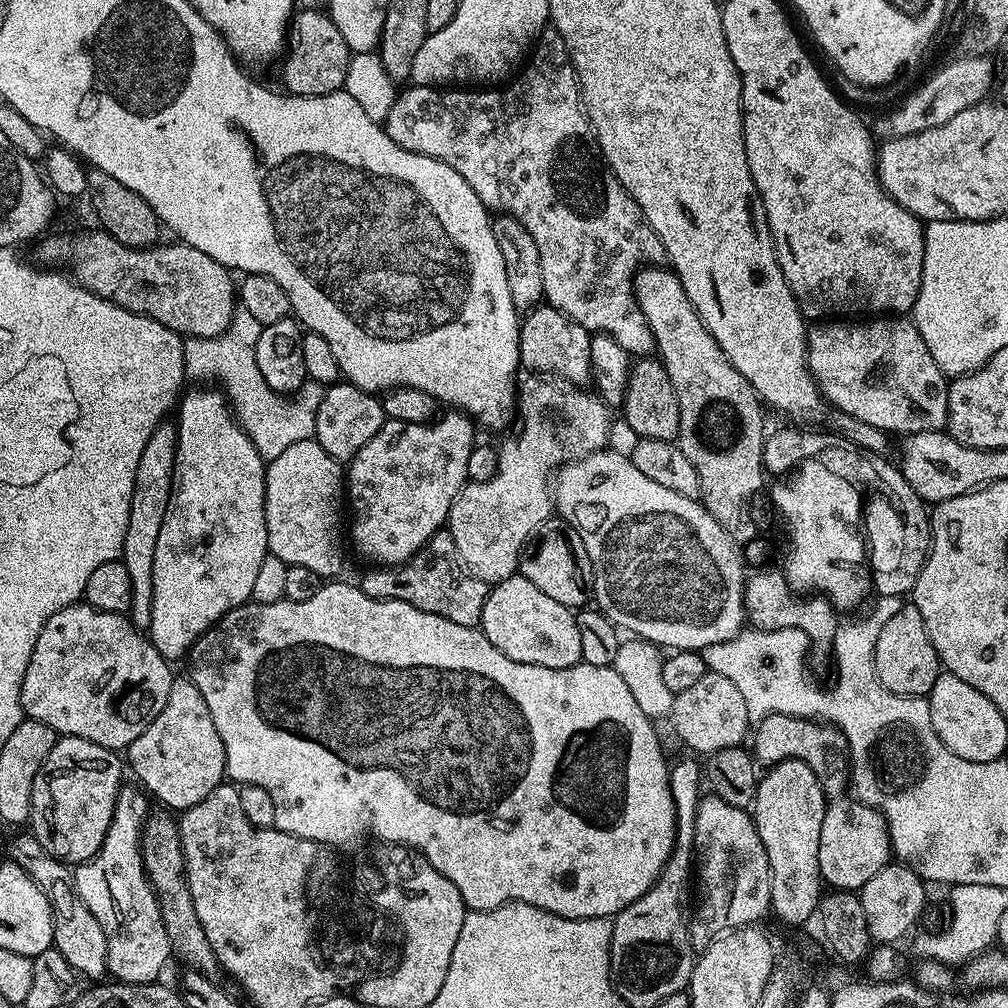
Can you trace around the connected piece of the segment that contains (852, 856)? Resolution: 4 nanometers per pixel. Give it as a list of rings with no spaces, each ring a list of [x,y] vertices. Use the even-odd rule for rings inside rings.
[[[767,716],[762,721],[759,721],[757,730],[754,732],[754,740],[756,736],[756,748],[754,747],[754,755],[759,761],[761,765],[771,766],[777,764],[778,762],[782,762],[783,760],[801,760],[802,762],[806,762],[807,764],[812,765],[812,769],[814,770],[814,774],[817,778],[822,782],[822,790],[824,791],[825,796],[828,798],[828,819],[826,821],[826,844],[828,844],[832,848],[840,848],[840,884],[839,887],[844,890],[859,890],[860,887],[863,886],[866,882],[870,882],[870,878],[874,878],[874,874],[878,874],[878,870],[880,868],[885,868],[887,864],[893,859],[892,854],[892,843],[890,842],[890,834],[888,833],[888,823],[885,822],[883,814],[876,808],[871,808],[870,806],[866,806],[862,801],[853,798],[851,795],[846,794],[850,788],[850,761],[848,759],[848,753],[846,751],[848,747],[848,743],[846,742],[846,738],[842,735],[841,732],[837,728],[833,728],[832,725],[826,724],[823,722],[817,722],[814,720],[800,720],[796,716]]]

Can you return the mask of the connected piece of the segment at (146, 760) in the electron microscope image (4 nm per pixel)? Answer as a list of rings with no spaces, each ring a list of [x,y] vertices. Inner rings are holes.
[[[191,678],[173,679],[170,686],[170,698],[166,698],[166,706],[162,706],[162,714],[146,726],[138,738],[129,744],[126,749],[126,764],[132,767],[132,772],[141,780],[145,793],[157,796],[168,808],[183,810],[202,802],[210,790],[214,790],[219,784],[225,783],[226,769],[224,767],[224,747],[222,738],[218,738],[218,730],[214,730],[214,722],[210,718],[210,710],[206,707],[206,698],[198,694],[198,686],[194,686]]]

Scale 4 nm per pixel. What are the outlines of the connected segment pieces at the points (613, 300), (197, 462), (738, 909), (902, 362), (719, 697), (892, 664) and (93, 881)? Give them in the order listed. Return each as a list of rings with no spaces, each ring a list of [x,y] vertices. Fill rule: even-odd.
[[[545,27],[535,41],[530,52],[530,59],[523,65],[522,71],[504,87],[499,90],[441,90],[436,86],[408,86],[405,92],[403,89],[397,95],[394,106],[390,106],[390,114],[382,122],[384,132],[390,134],[390,138],[394,138],[394,142],[398,142],[398,146],[402,146],[402,150],[438,158],[438,162],[446,162],[446,166],[458,170],[458,174],[462,174],[462,178],[466,178],[466,182],[470,182],[470,190],[474,190],[474,194],[478,194],[478,198],[485,208],[496,214],[518,218],[518,222],[522,222],[522,226],[526,226],[526,230],[534,237],[534,243],[538,245],[538,255],[542,257],[542,282],[544,283],[544,300],[547,303],[557,308],[562,314],[566,314],[574,322],[578,322],[578,326],[582,326],[587,332],[593,334],[601,332],[607,336],[613,336],[618,342],[618,346],[622,346],[622,350],[628,352],[629,357],[651,357],[656,352],[656,339],[638,306],[636,293],[632,290],[632,279],[636,277],[642,266],[663,265],[666,253],[658,234],[648,225],[647,218],[636,206],[632,195],[619,182],[610,184],[608,198],[606,198],[606,212],[600,214],[600,171],[606,165],[597,149],[596,137],[588,122],[588,113],[584,110],[584,99],[580,97],[580,83],[576,77],[570,54],[566,50],[566,42],[562,42],[562,34],[558,34],[556,28]]]
[[[223,391],[217,392],[192,392],[185,395],[179,401],[180,420],[176,425],[176,461],[174,462],[174,474],[172,475],[172,497],[170,506],[166,510],[166,518],[162,522],[162,530],[158,530],[158,546],[154,546],[154,592],[152,594],[152,617],[150,626],[146,629],[152,645],[162,654],[165,660],[176,662],[179,656],[187,657],[193,644],[199,636],[231,610],[241,604],[247,604],[252,600],[254,590],[254,578],[258,574],[258,566],[262,566],[262,558],[269,555],[268,527],[266,526],[266,514],[264,513],[264,469],[266,462],[260,457],[260,451],[250,442],[250,438],[236,422],[233,410],[229,405],[229,399]]]
[[[715,794],[705,795],[698,806],[694,856],[698,861],[698,903],[690,923],[693,949],[702,953],[716,937],[737,926],[759,925],[759,920],[769,915],[772,875],[751,811],[730,806]]]
[[[868,318],[863,322],[816,322],[808,328],[808,368],[816,384],[820,388],[820,395],[835,411],[845,412],[862,422],[870,422],[870,426],[878,426],[878,430],[889,434],[911,434],[914,432],[943,432],[948,426],[948,385],[949,381],[944,371],[934,362],[934,354],[922,342],[922,334],[918,334],[916,325],[908,318]]]
[[[707,672],[703,678],[695,686],[690,686],[687,690],[675,693],[675,700],[672,704],[670,713],[670,721],[676,727],[676,736],[688,748],[693,748],[696,752],[704,752],[703,754],[711,754],[718,750],[726,750],[727,748],[738,748],[745,743],[744,739],[749,739],[750,721],[748,719],[748,711],[746,710],[746,702],[742,699],[742,693],[738,690],[738,686],[734,686],[734,682],[730,682],[730,678],[722,678],[722,674],[717,672]]]
[[[901,603],[898,612],[882,626],[875,643],[874,668],[882,686],[891,693],[927,697],[933,688],[942,665],[916,604]]]
[[[121,787],[102,846],[85,864],[75,869],[74,879],[76,892],[82,902],[90,906],[90,914],[94,914],[106,936],[111,979],[121,984],[155,984],[161,979],[160,971],[167,966],[168,956],[170,960],[173,950],[162,922],[156,891],[144,871],[140,833],[150,815],[149,797],[136,788]]]

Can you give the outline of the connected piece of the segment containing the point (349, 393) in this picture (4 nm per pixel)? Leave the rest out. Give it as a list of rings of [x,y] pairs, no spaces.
[[[337,382],[325,387],[322,403],[318,405],[318,414],[314,425],[314,439],[335,460],[347,462],[378,434],[378,430],[386,419],[379,395],[362,390],[347,382]]]

